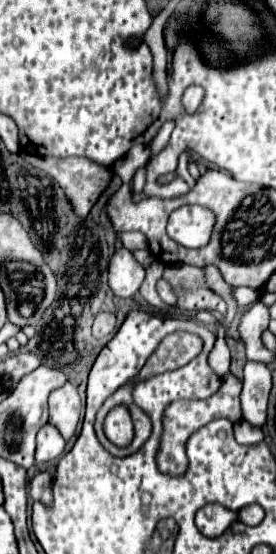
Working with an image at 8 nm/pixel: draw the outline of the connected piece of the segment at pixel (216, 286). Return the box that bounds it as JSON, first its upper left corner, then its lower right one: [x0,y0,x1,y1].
[204,267,236,319]

